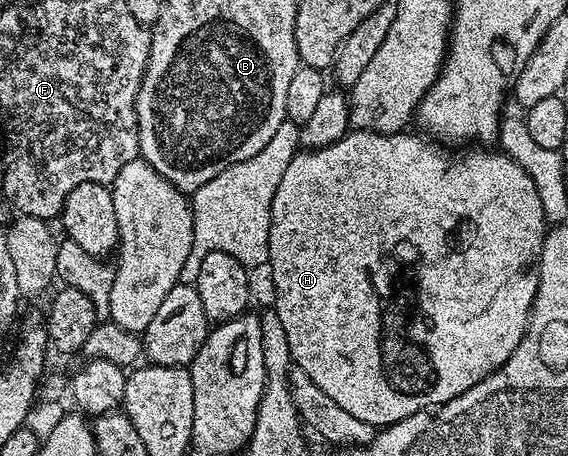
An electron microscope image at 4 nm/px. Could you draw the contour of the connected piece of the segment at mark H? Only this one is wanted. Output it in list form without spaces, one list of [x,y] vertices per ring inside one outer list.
[[[355,129],[336,144],[328,144],[319,150],[303,149],[294,155],[288,168],[284,168],[270,213],[268,271],[274,281],[272,309],[280,316],[280,325],[288,335],[293,365],[304,368],[304,372],[312,376],[316,388],[332,396],[344,412],[375,428],[396,424],[429,406],[442,406],[480,384],[480,380],[510,359],[526,335],[526,325],[530,322],[530,309],[534,307],[538,287],[538,262],[548,233],[536,184],[507,153],[494,148],[466,148],[463,154],[449,154],[441,141],[421,133],[410,133],[378,134],[374,130]]]

